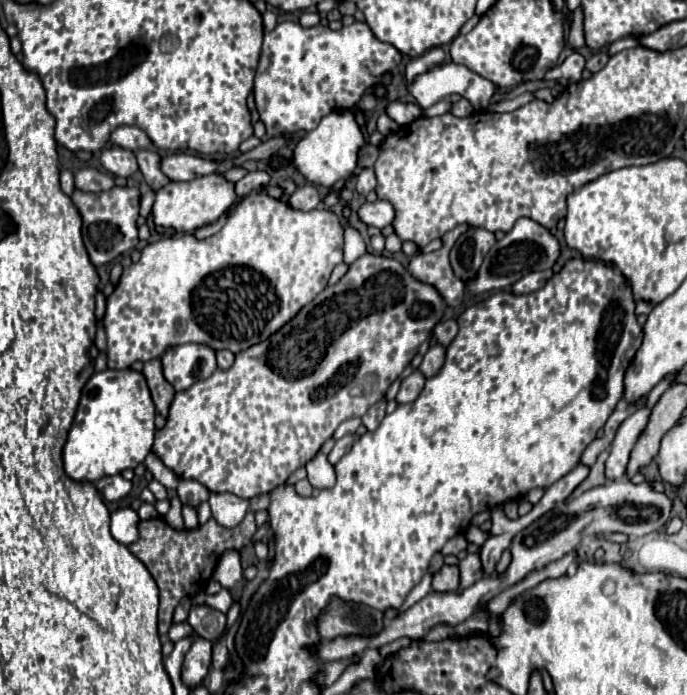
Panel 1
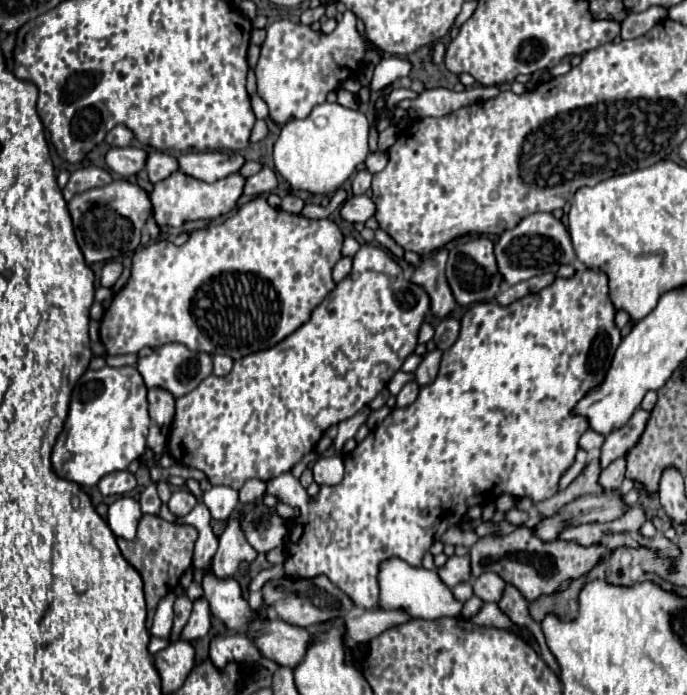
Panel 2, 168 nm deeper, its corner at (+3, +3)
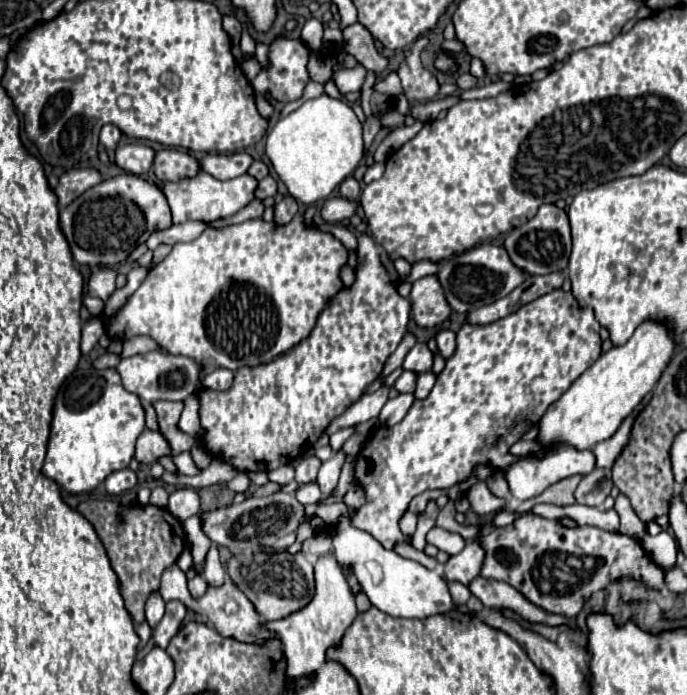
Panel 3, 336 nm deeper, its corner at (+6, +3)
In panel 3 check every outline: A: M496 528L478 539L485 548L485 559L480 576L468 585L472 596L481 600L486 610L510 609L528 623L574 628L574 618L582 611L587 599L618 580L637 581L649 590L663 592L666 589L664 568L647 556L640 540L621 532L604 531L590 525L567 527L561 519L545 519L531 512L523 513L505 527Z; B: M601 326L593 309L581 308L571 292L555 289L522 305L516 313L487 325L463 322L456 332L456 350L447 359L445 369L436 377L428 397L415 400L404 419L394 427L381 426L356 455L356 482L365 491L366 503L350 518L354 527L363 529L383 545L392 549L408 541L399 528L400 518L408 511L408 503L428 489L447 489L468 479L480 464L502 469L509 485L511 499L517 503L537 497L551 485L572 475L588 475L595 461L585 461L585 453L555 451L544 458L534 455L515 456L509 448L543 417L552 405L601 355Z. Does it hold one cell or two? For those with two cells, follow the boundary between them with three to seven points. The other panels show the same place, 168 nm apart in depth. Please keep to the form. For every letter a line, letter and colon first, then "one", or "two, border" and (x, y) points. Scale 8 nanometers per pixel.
A: two, border (480, 576), (504, 580), (546, 611), (555, 612), (573, 619)
B: one

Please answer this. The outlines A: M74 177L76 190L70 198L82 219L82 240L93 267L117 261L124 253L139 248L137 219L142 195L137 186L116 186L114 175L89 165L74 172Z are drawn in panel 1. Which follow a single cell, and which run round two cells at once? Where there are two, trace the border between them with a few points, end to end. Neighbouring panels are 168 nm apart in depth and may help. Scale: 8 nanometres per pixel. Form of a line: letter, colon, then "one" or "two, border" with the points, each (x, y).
A: two, border (115, 186), (98, 192), (76, 190)

